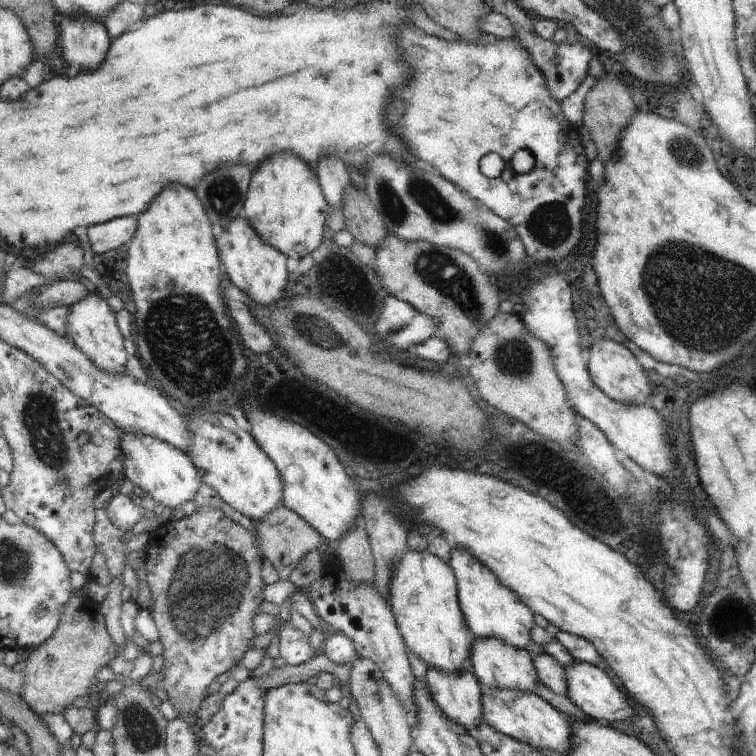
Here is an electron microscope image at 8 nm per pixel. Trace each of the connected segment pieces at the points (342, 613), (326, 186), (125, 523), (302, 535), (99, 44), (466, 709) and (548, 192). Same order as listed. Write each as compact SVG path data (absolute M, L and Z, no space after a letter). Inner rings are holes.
M324 560L323 574L317 582L307 588L306 596L314 605L320 620L331 625L335 630L346 634L355 643L359 657L366 657L381 666L383 674L397 692L401 704L409 712L412 726L417 724L416 713L419 708L415 704L415 674L407 654L408 646L399 630L394 609L387 596L383 596L375 584L357 586L351 578L347 578L342 562L339 564Z
M335 158L335 160L323 160L323 164L319 164L317 168L318 180L322 185L323 194L327 198L327 202L330 204L330 208L343 209L345 206L345 192L351 184L351 178L349 178L349 172L347 172L347 166L343 160Z
M117 492L113 500L107 504L107 514L115 526L130 534L131 530L143 520L145 516L144 502L139 502L133 496Z
M277 508L267 514L261 522L252 521L256 528L258 548L263 557L279 571L281 581L289 580L293 568L297 568L301 558L309 552L319 550L323 544L329 542L316 528L313 528L302 516L295 514L290 508Z
M67 16L60 19L62 56L71 66L81 66L81 70L97 70L107 52L112 39L104 22L85 20L81 16Z
M428 668L425 678L435 702L449 720L461 724L472 733L479 724L483 724L483 690L475 674L445 674L437 668Z
M414 25L401 26L401 30L397 34L399 34L399 42L403 42L403 50L407 48L407 54L403 54L403 56L409 60L407 64L411 66L411 80L403 88L395 90L395 94L399 92L401 100L397 100L397 102L393 102L389 106L393 106L391 108L391 120L395 120L395 124L399 124L399 132L403 132L403 136L405 136L403 142L409 145L411 154L414 154L422 161L432 164L436 172L441 173L443 177L457 184L460 189L471 194L479 202L486 204L491 212L509 221L514 226L514 231L521 238L526 255L531 258L533 264L537 264L537 266L541 266L541 264L557 264L559 260L563 260L563 256L569 254L577 246L579 236L581 236L581 206L583 206L583 198L585 198L585 182L583 178L587 176L585 170L589 162L585 159L577 127L569 123L561 113L560 101L551 98L551 93L546 87L546 77L529 60L528 50L525 47L517 46L516 39L495 40L491 44L473 44L461 40L455 43L448 42L425 34L423 30L416 28ZM523 148L527 148L527 152L533 156L535 164L533 164L533 168L527 174L517 174L509 166L509 160L511 160L513 152ZM487 152L493 152L503 160L503 172L501 172L501 176L494 179L487 178L481 172L480 162Z

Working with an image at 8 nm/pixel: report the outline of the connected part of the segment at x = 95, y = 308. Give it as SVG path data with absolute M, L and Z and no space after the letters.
M91 293L83 300L69 305L67 330L69 330L69 336L75 346L81 348L81 352L85 352L91 358L91 362L95 366L99 366L99 370L103 370L107 374L125 374L127 372L130 355L127 354L125 344L123 344L125 338L122 329L119 328L118 317L106 300L99 296L99 293Z

